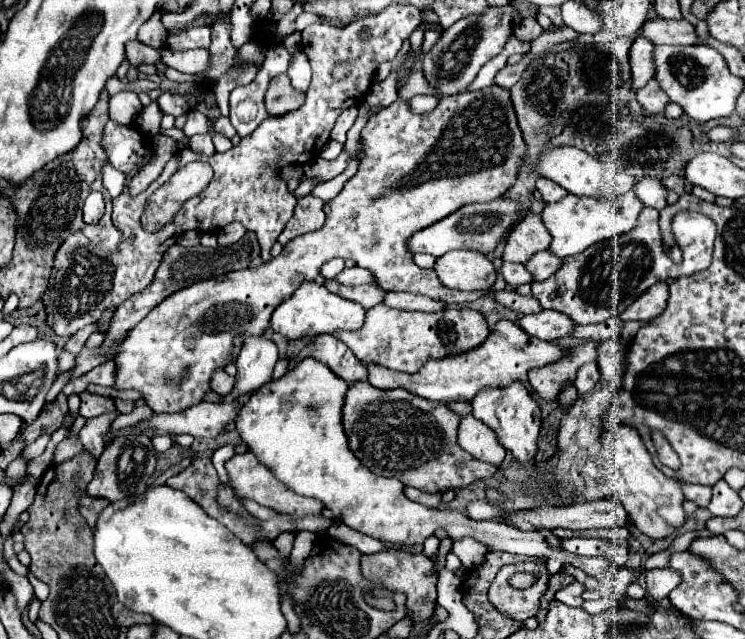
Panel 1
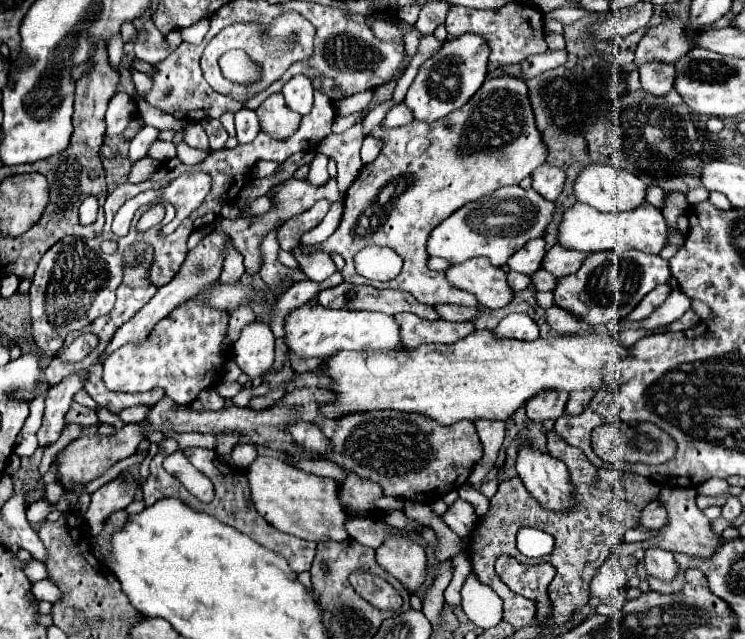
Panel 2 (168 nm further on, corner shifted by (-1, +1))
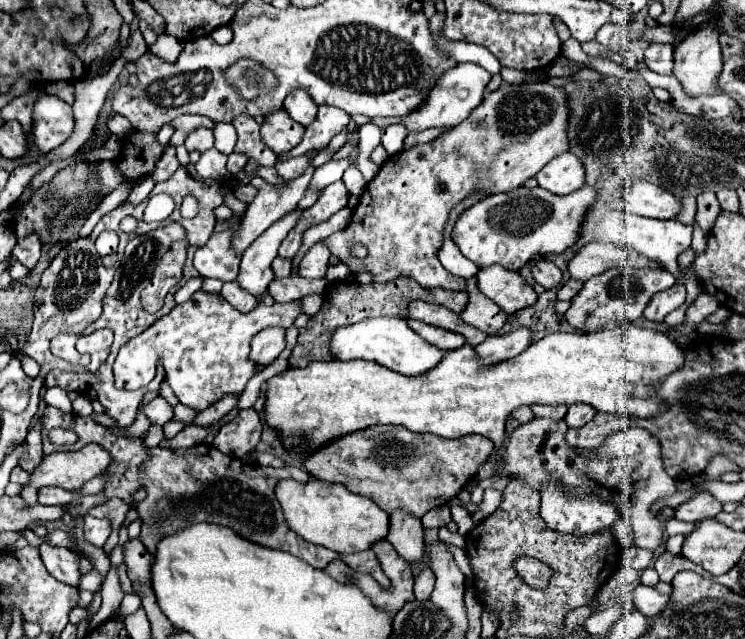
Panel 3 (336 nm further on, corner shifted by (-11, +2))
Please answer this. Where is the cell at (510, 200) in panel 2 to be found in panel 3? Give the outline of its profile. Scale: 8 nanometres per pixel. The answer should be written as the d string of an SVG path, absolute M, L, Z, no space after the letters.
M588 185L566 197L554 195L542 187L518 187L510 193L488 195L458 217L452 229L452 241L460 253L480 269L498 263L510 271L518 271L538 253L562 253L572 247L578 239L582 217L594 203L594 197L596 191Z

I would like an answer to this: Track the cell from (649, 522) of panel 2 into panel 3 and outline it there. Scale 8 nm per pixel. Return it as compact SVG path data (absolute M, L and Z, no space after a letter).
M698 493L690 501L678 505L674 509L674 517L678 521L700 521L706 517L716 517L722 511L722 503L716 501L710 493Z

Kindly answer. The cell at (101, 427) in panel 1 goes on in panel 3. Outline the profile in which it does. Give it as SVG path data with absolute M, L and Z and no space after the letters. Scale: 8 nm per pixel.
M158 395L156 399L152 399L150 403L144 403L140 411L142 411L154 425L160 425L160 427L172 419L172 407L170 407L170 403L168 403L164 397L160 397L160 395Z

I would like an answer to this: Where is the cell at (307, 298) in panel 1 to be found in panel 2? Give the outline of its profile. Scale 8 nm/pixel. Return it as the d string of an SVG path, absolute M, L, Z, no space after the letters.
M320 304L300 306L286 318L288 346L302 358L328 358L340 350L406 350L400 338L400 328L394 316L368 310L326 310Z

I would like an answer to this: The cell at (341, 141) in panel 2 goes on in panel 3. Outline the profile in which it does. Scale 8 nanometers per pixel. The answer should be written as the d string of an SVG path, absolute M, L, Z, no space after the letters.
M304 153L304 155L300 155L300 157L290 157L290 159L286 159L286 161L278 161L274 167L276 167L278 175L280 175L284 181L290 181L290 179L300 177L300 175L306 171L308 161L310 161L310 157L308 157L308 153Z

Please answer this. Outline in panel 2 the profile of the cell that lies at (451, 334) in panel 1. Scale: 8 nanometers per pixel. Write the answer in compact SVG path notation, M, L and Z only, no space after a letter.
M398 314L394 318L402 328L400 334L406 348L418 348L420 344L426 342L452 344L474 332L472 322L446 322L446 320L430 322L430 320L420 320L414 314Z

